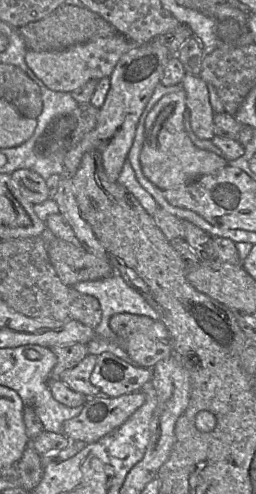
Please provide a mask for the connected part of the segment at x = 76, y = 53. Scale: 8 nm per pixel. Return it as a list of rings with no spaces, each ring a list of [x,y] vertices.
[[[118,33],[112,37],[98,38],[59,51],[37,52],[27,49],[25,62],[50,90],[72,93],[91,80],[110,77],[121,56],[138,45]]]

